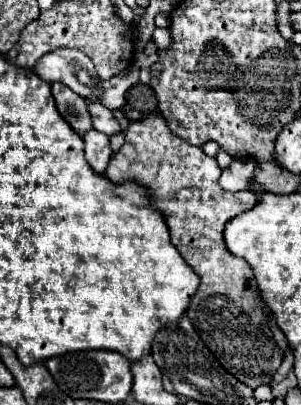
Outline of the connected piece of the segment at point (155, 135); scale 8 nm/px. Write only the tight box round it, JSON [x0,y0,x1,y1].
[105,112,283,388]

